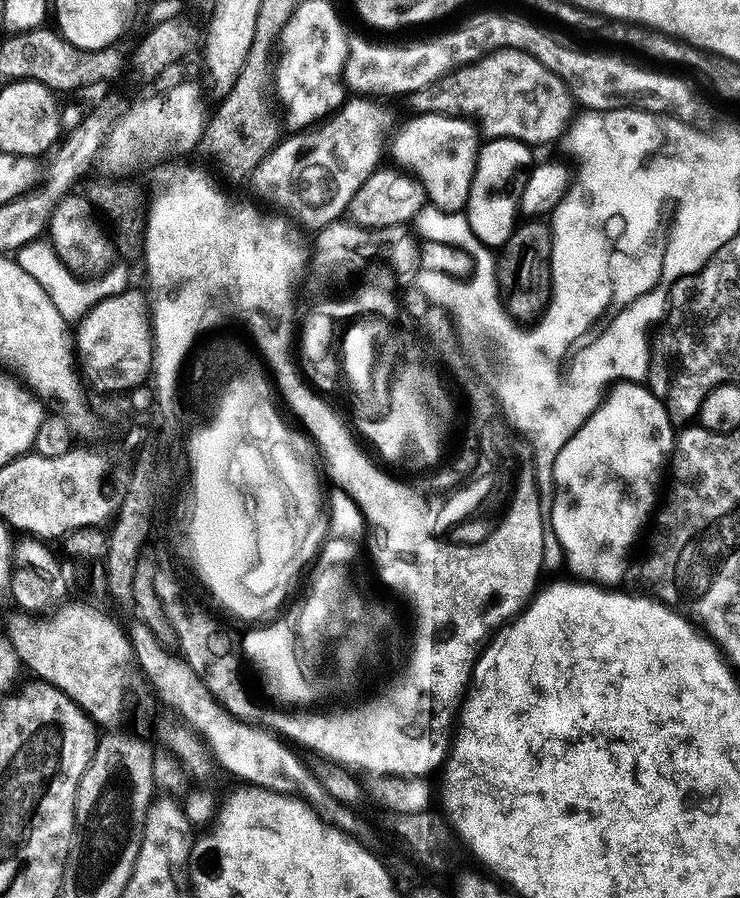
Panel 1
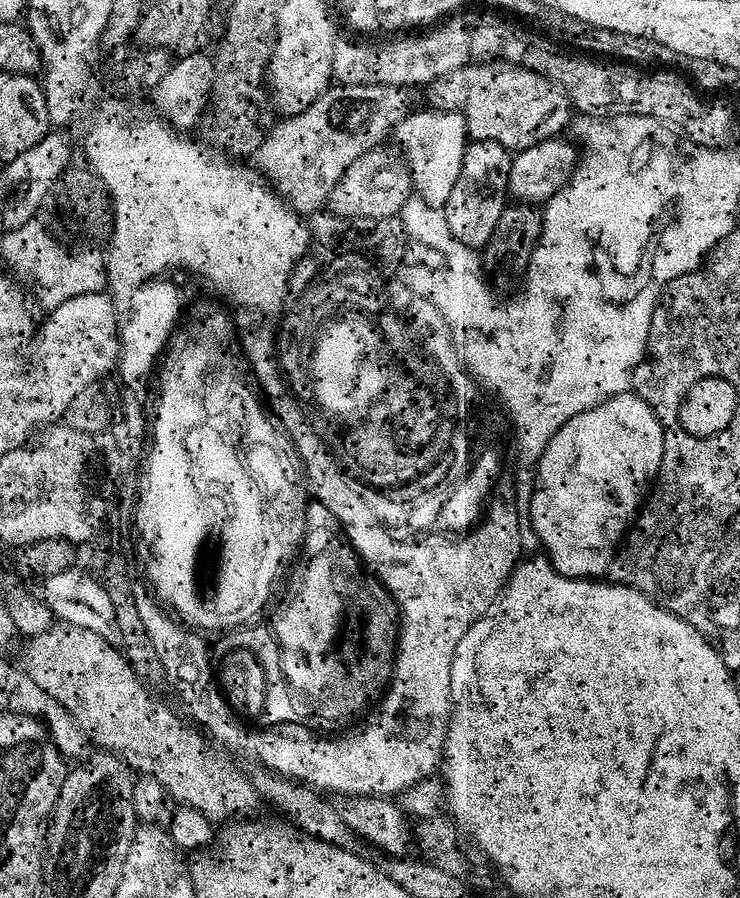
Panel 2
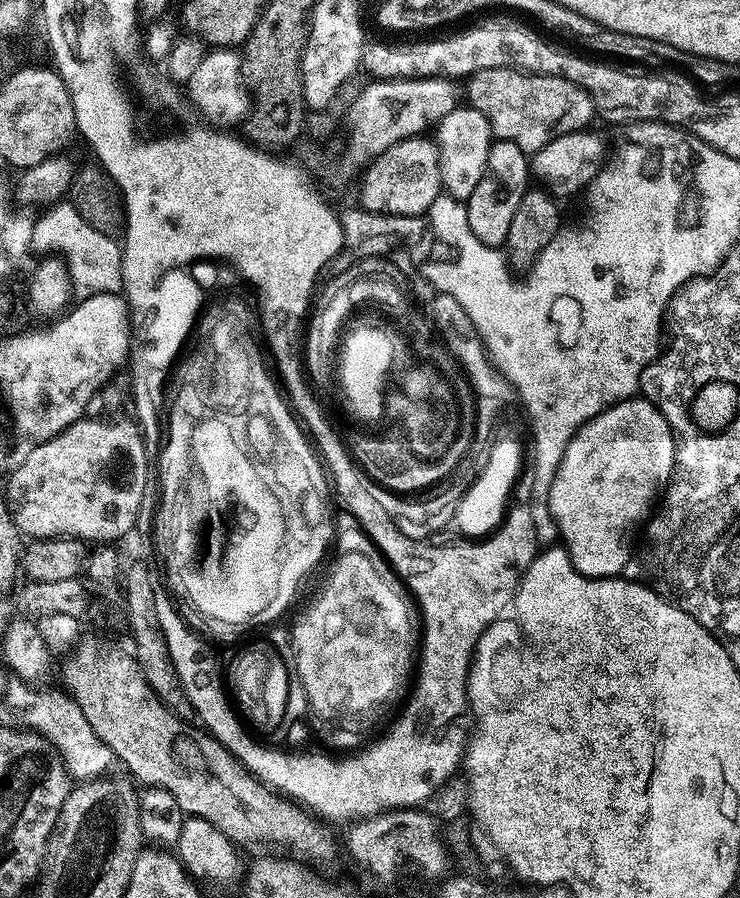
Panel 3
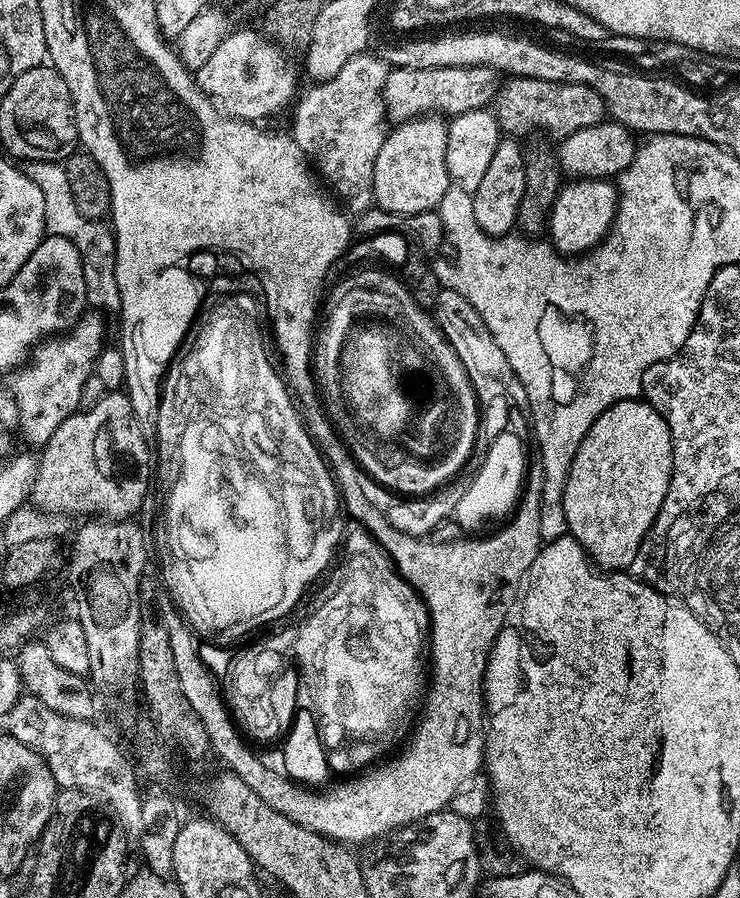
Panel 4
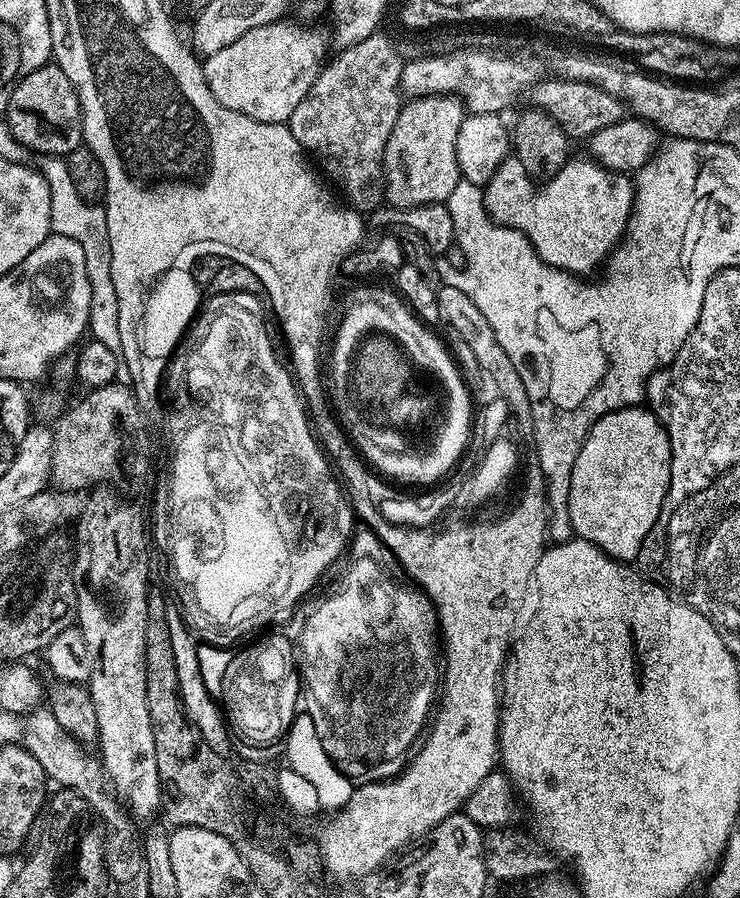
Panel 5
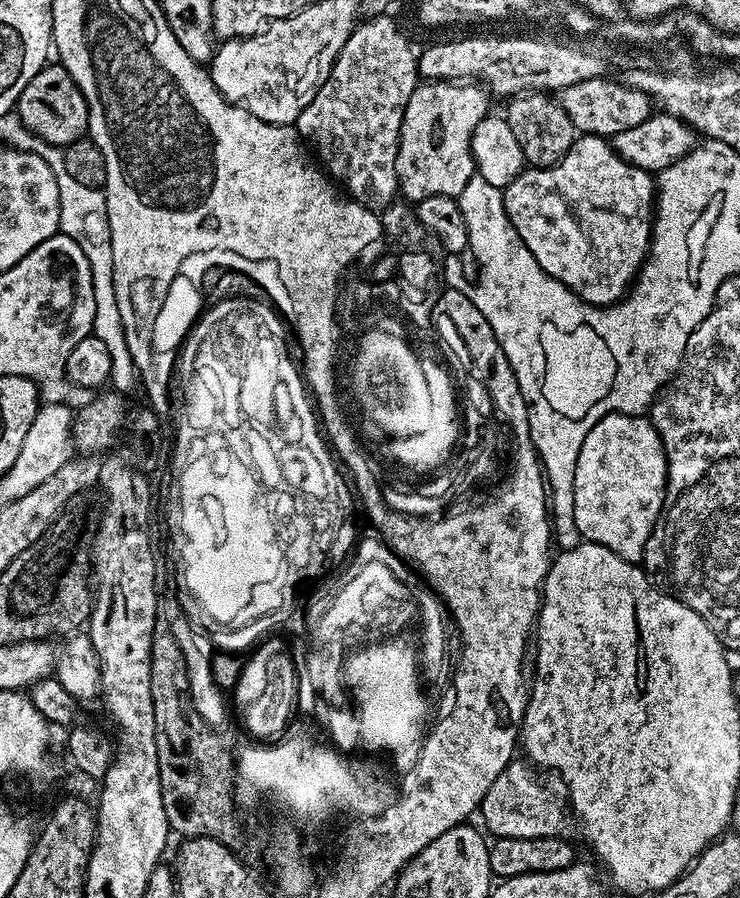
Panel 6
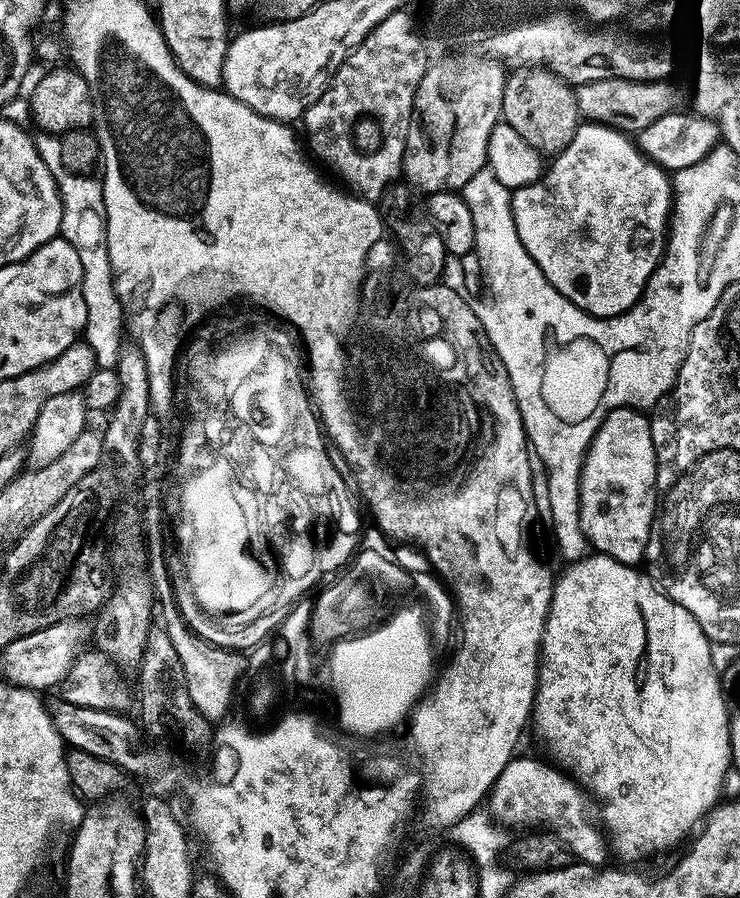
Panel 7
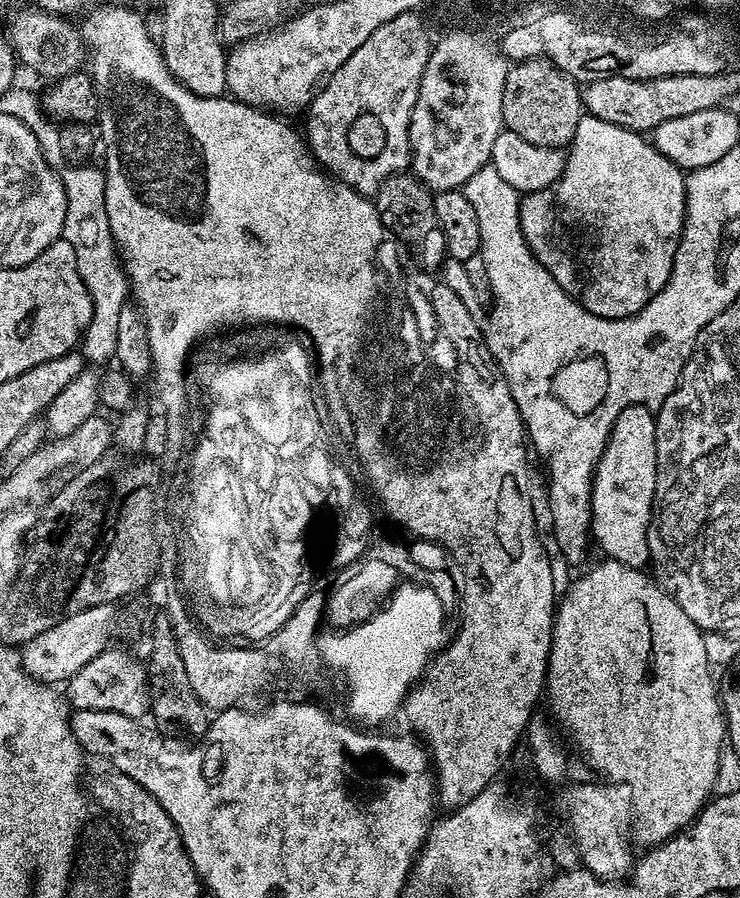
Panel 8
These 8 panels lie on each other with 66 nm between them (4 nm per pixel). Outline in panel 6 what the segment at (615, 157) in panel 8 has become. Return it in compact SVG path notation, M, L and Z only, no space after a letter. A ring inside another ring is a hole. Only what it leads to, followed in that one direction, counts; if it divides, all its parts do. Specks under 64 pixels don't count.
M580 134L575 137L565 157L552 168L525 167L502 191L506 214L509 216L514 230L518 232L519 238L522 238L522 242L525 243L526 250L529 251L532 258L537 260L538 266L541 267L545 274L549 275L550 278L557 279L563 286L568 287L579 300L584 301L586 304L597 306L617 304L619 300L623 300L628 295L636 277L640 275L640 267L644 264L644 259L648 257L652 247L652 217L654 215L654 201L656 198L653 173L626 162L615 152L611 143L605 137Z

